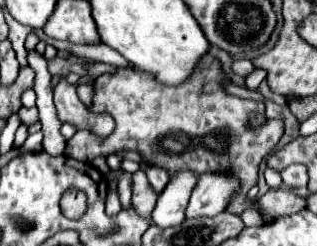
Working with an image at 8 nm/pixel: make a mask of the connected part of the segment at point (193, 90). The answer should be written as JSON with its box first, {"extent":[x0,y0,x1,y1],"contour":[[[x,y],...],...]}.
{"extent":[65,53,283,215],"contour":[[[209,53],[199,59],[191,81],[183,81],[183,85],[159,85],[155,77],[147,77],[147,73],[131,69],[119,69],[115,75],[101,75],[95,81],[95,97],[89,109],[111,115],[115,131],[107,137],[95,137],[91,131],[77,131],[67,141],[65,157],[89,163],[99,155],[133,149],[139,151],[145,161],[165,167],[169,173],[179,167],[197,175],[233,169],[241,179],[241,191],[227,211],[241,215],[247,207],[255,207],[249,203],[247,191],[257,183],[261,159],[275,149],[281,139],[283,123],[263,123],[257,129],[249,127],[249,115],[253,111],[265,111],[263,103],[225,93],[219,85],[223,79],[227,79],[227,75],[223,73],[221,63]]]}

